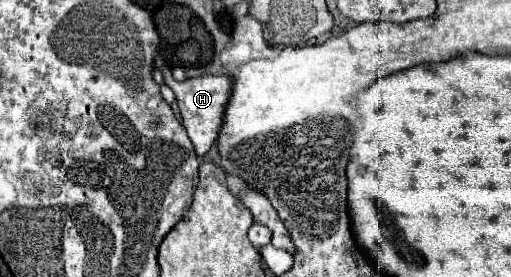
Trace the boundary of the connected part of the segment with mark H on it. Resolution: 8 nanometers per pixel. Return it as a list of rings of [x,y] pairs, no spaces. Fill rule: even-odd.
[[[225,74],[223,76],[199,76],[199,78],[191,78],[191,80],[183,80],[183,82],[169,78],[169,80],[165,80],[165,84],[175,92],[179,112],[181,112],[181,122],[189,134],[189,140],[195,146],[197,156],[203,158],[217,138],[219,124],[221,124],[223,110],[225,110],[225,102],[229,98],[231,84],[229,84],[227,76]]]

